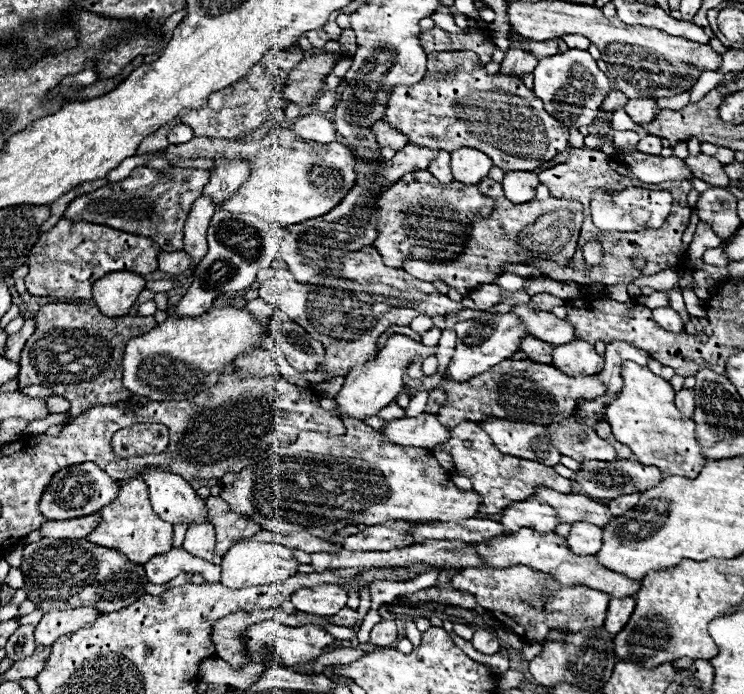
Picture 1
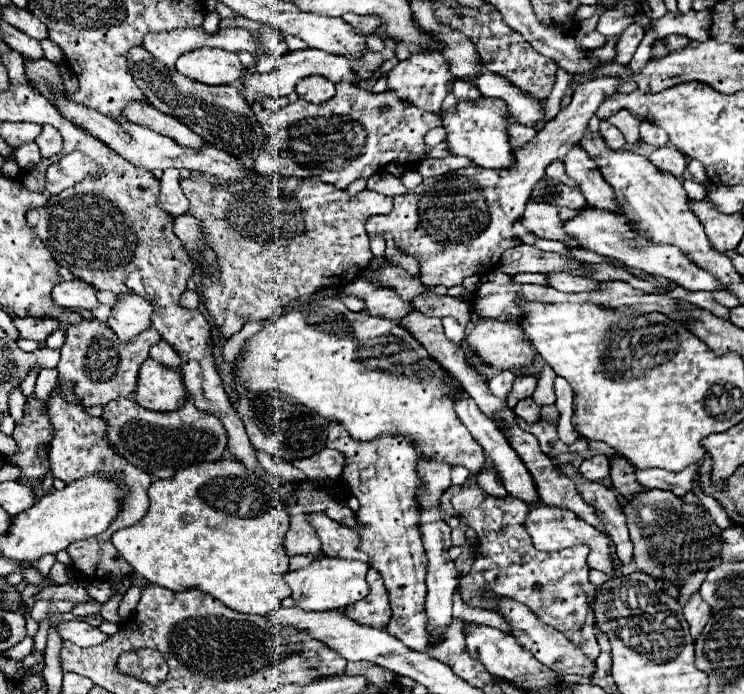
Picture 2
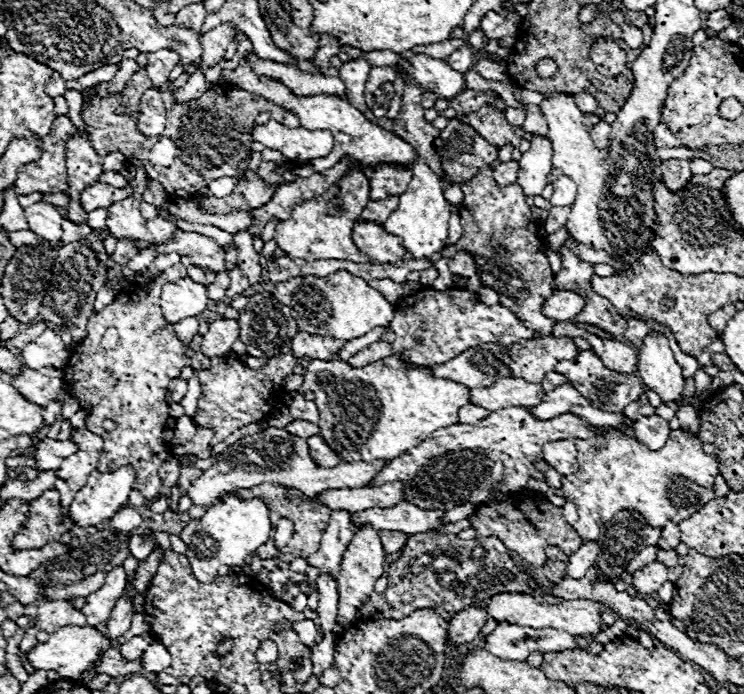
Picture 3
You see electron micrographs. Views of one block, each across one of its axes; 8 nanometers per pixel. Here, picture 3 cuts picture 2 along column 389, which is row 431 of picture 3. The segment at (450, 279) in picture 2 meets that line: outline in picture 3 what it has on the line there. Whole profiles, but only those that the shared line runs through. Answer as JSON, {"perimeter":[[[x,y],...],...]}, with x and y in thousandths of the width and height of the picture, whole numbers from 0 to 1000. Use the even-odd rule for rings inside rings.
{"perimeter":[[[392,510],[368,513],[360,519],[358,527],[339,533],[331,524],[325,524],[315,513],[290,513],[285,516],[285,527],[280,533],[263,536],[272,553],[272,571],[266,576],[266,597],[261,602],[263,611],[280,614],[288,620],[288,640],[298,637],[317,620],[355,605],[376,579],[379,579],[379,548],[382,542],[392,539],[392,530],[398,527],[398,516]]]}

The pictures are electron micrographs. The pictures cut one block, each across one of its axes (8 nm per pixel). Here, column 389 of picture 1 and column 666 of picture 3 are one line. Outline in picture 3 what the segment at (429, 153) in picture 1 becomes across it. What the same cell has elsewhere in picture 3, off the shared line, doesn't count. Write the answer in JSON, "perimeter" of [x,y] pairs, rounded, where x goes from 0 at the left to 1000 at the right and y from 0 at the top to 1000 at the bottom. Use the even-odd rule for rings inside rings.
{"perimeter":[[[892,231],[892,265],[898,268],[898,274],[909,277],[909,274],[917,274],[922,265],[925,265],[925,256],[930,256],[927,251],[927,236],[925,231]]]}

